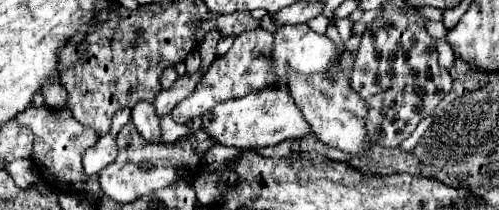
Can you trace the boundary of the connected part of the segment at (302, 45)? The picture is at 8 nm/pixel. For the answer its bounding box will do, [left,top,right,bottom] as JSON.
[269,23,337,87]

